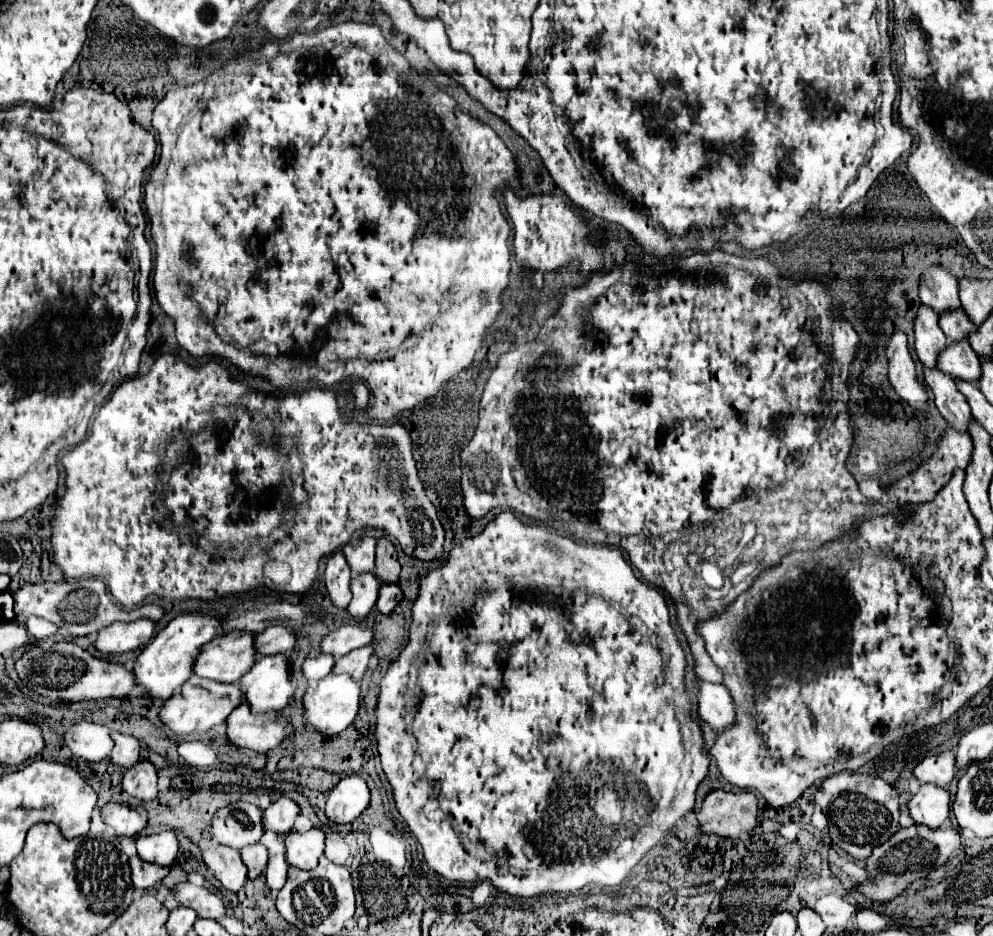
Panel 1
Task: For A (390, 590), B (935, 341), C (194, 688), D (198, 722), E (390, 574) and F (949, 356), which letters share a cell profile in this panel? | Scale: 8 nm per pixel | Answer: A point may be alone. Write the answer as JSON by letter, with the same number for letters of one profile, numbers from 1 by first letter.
{"A":1,"B":2,"C":3,"D":3,"E":4,"F":5}

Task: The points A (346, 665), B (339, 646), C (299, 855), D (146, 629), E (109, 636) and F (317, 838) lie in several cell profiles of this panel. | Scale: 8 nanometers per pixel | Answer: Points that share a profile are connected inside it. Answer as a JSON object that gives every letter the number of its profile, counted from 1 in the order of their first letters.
{"A":1,"B":2,"C":3,"D":4,"E":4,"F":3}

